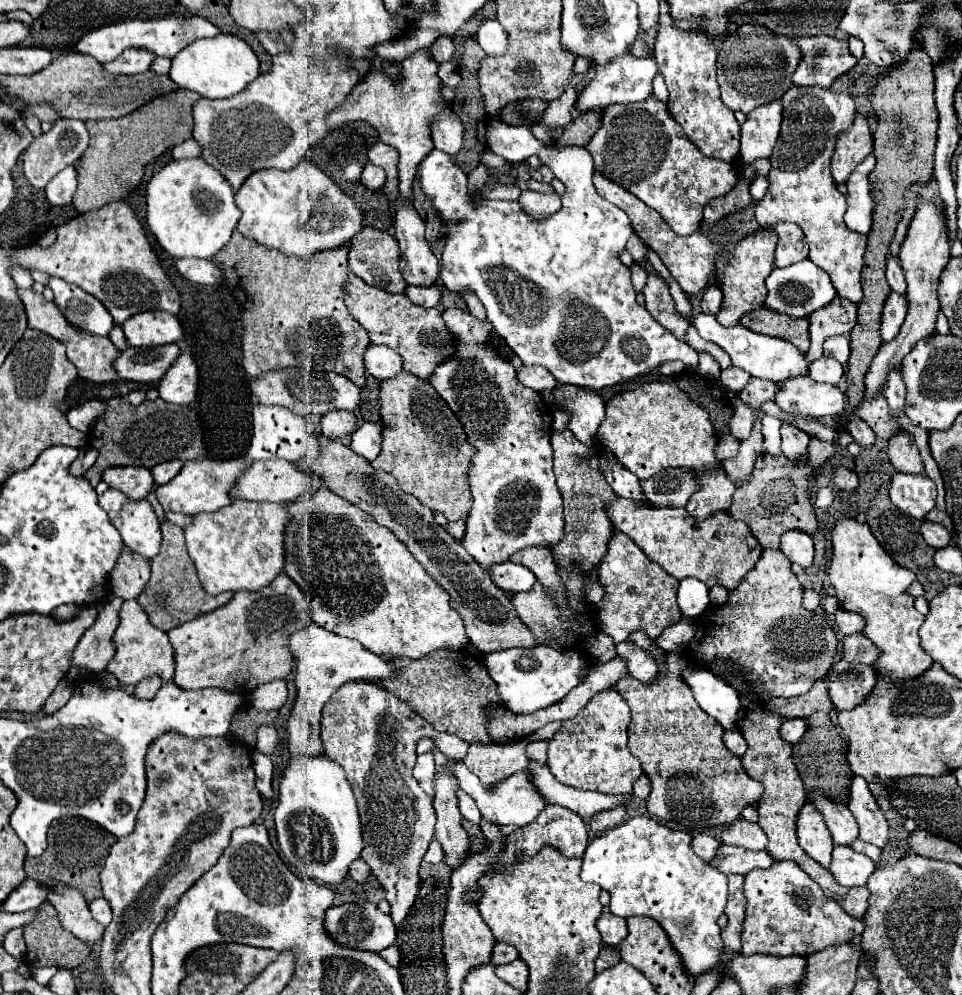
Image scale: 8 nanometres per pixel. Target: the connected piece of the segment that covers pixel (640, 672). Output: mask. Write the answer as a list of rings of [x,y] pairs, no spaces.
[[[634,641],[618,643],[616,651],[618,651],[618,655],[622,655],[622,659],[626,659],[628,673],[634,679],[638,679],[642,683],[654,681],[654,677],[658,675],[658,667],[656,667],[654,657],[648,651],[644,651],[642,647],[638,647]]]

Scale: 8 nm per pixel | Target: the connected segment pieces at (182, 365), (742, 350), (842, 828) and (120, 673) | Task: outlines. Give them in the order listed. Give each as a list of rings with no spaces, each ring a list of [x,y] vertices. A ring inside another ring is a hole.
[[[182,349],[178,359],[170,365],[164,377],[158,381],[160,399],[174,405],[188,405],[196,399],[198,391],[198,367],[188,349]]]
[[[706,313],[696,315],[692,325],[698,329],[698,335],[702,339],[712,341],[718,347],[722,347],[730,355],[734,367],[744,369],[752,377],[768,379],[768,381],[782,381],[782,379],[788,379],[790,375],[806,375],[806,365],[808,363],[804,361],[804,355],[788,341],[782,341],[778,337],[768,337],[768,335],[752,333],[750,329],[746,329],[742,325],[720,327],[720,323],[712,315],[706,315]]]
[[[820,791],[808,793],[808,799],[824,815],[824,821],[826,821],[836,845],[850,845],[850,843],[854,843],[854,839],[858,839],[858,823],[848,807],[832,803]]]
[[[136,599],[124,601],[118,615],[120,615],[120,623],[114,633],[116,655],[108,663],[108,671],[112,675],[116,675],[116,679],[120,681],[122,687],[138,685],[142,679],[154,677],[154,675],[158,675],[162,679],[162,683],[172,681],[174,679],[174,651],[168,641],[168,635],[148,621],[146,611],[142,609],[142,605]]]

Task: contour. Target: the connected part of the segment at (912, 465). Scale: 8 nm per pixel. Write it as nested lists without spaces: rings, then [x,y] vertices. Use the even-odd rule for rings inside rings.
[[[906,429],[896,431],[888,441],[888,457],[900,473],[924,473],[914,437]]]

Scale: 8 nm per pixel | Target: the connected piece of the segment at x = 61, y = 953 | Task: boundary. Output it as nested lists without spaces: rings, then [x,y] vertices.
[[[44,901],[40,905],[38,919],[34,919],[34,923],[28,923],[28,927],[24,929],[24,939],[26,939],[26,945],[28,945],[24,961],[30,967],[56,965],[56,967],[72,967],[72,969],[76,969],[80,963],[84,963],[84,959],[90,955],[90,949],[92,949],[90,945],[80,943],[78,937],[70,935],[66,929],[60,927],[56,911],[54,911],[54,907],[48,901]]]

